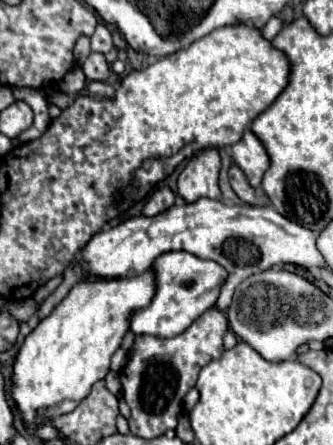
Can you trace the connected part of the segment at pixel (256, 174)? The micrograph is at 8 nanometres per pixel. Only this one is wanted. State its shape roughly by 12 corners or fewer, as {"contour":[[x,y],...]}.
{"contour":[[252,130],[232,146],[232,158],[258,188],[270,158]]}

